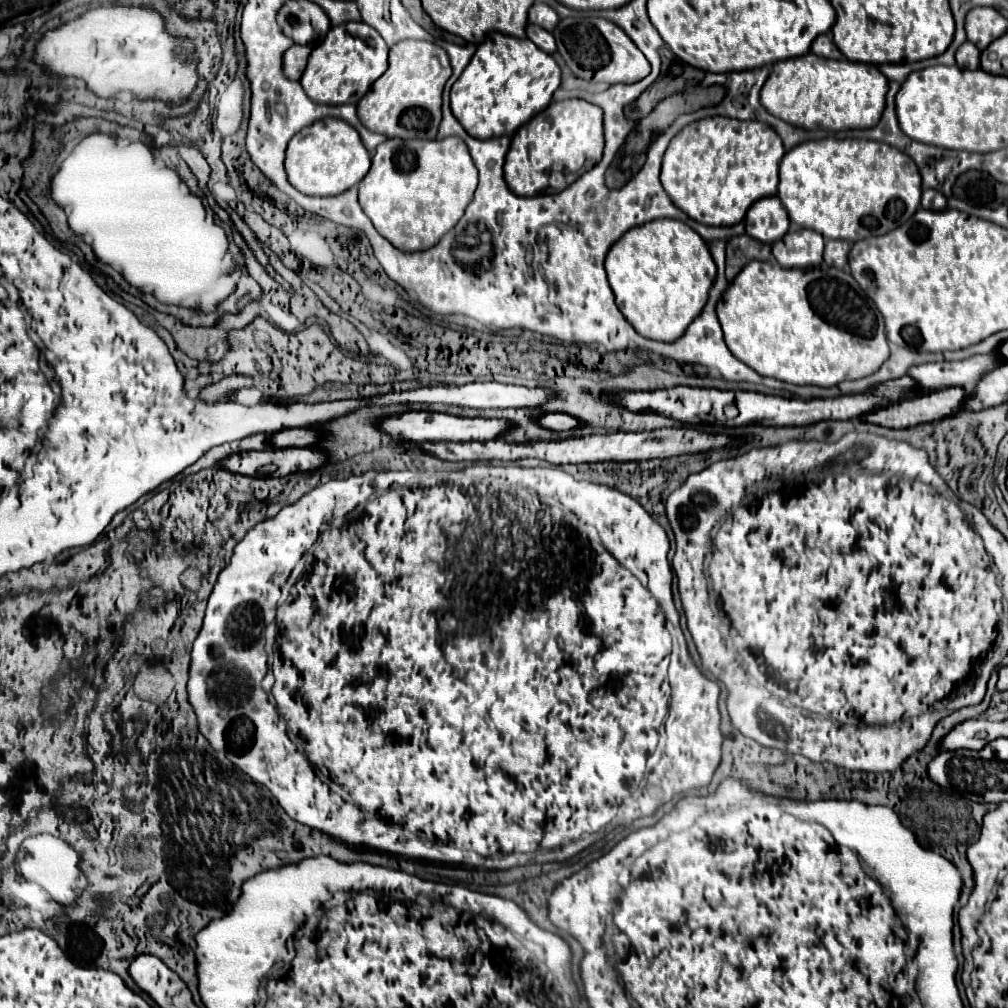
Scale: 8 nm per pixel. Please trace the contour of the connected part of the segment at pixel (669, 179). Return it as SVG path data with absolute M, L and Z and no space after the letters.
M716 115L686 125L670 141L664 153L660 181L672 203L694 221L736 225L756 199L776 195L782 157L782 139L770 125Z

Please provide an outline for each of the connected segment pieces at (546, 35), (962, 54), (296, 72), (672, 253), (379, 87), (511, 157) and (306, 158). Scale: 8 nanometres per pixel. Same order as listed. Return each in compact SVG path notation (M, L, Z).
M528 23L526 25L526 37L530 41L534 41L538 47L542 47L542 51L546 53L554 53L556 51L556 43L554 43L554 35L534 23Z
M966 41L964 45L960 45L960 49L956 51L956 63L958 67L970 67L970 69L980 67L980 51L974 47L974 43Z
M292 45L284 53L284 75L290 81L298 81L302 77L310 53L312 53L312 47L306 47L306 45Z
M656 219L626 231L626 235L610 247L606 255L606 273L616 295L616 305L628 323L632 323L642 337L668 343L678 339L706 305L708 291L716 277L716 263L710 255L708 243L692 227L686 227L686 223L678 219Z
M400 41L390 49L386 73L358 103L358 119L364 127L386 137L436 139L442 119L442 89L452 75L446 51L428 41Z
M584 99L556 101L550 103L550 107L542 111L542 115L536 115L534 119L530 119L530 123L526 123L526 127L520 127L512 135L512 143L504 163L504 179L518 195L526 197L552 195L572 185L582 173L586 173L592 165L596 165L602 157L602 149L604 149L604 111L598 105Z
M326 117L298 131L286 149L286 173L294 189L306 195L338 195L356 185L370 167L370 155L358 131L346 121Z

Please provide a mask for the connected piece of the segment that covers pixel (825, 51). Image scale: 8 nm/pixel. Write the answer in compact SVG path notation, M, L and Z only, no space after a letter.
M820 35L814 43L812 43L812 53L826 57L826 59L842 59L842 51L838 51L838 47L834 45L834 41L830 39L830 35Z

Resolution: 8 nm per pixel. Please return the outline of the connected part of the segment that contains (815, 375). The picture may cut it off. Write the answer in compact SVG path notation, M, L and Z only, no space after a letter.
M752 261L728 285L722 299L716 305L716 313L718 313L718 321L722 325L722 331L724 331L724 341L726 341L728 349L732 351L732 355L742 359L742 363L746 363L748 367L752 367L760 375L776 377L776 379L786 381L786 383L832 387L832 385L838 385L840 381L844 381L844 379L860 379L860 377L866 377L866 375L874 373L890 355L886 333L884 333L884 319L882 319L880 311L876 309L876 305L872 303L872 299L866 297L866 293L858 287L858 283L854 281L854 277L850 273L846 273L842 269L836 269L836 267L826 267L826 263L822 263L818 267L808 267L808 269L786 269L786 267L780 267L776 263L772 265L768 261Z

